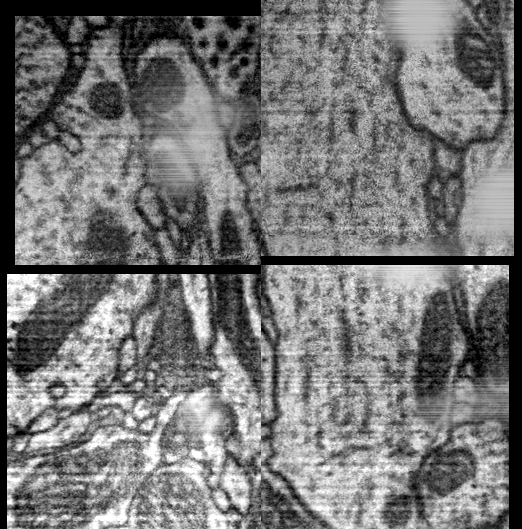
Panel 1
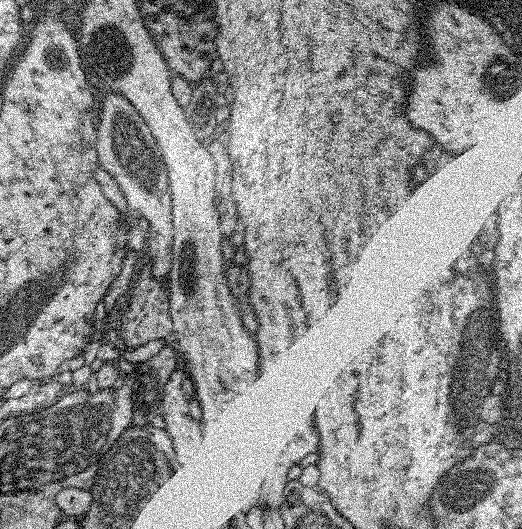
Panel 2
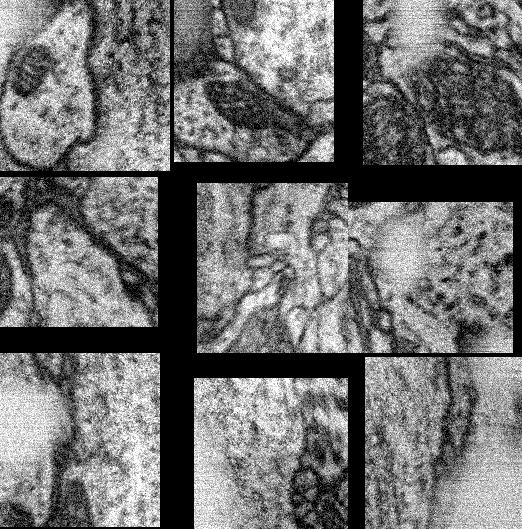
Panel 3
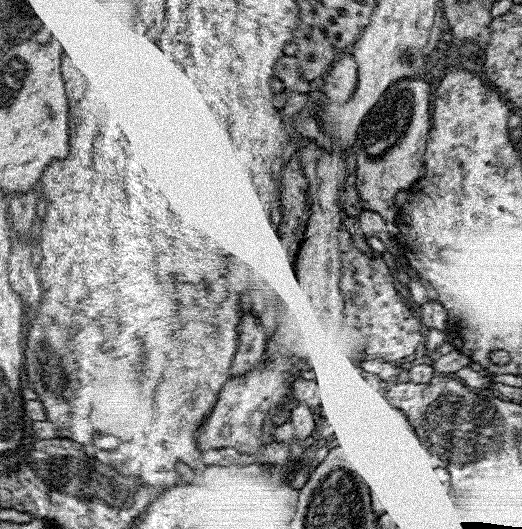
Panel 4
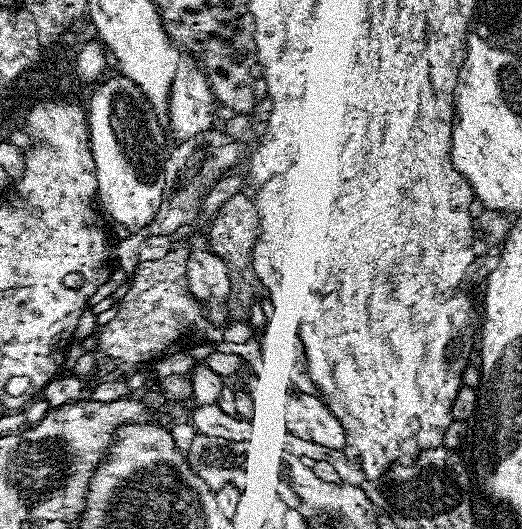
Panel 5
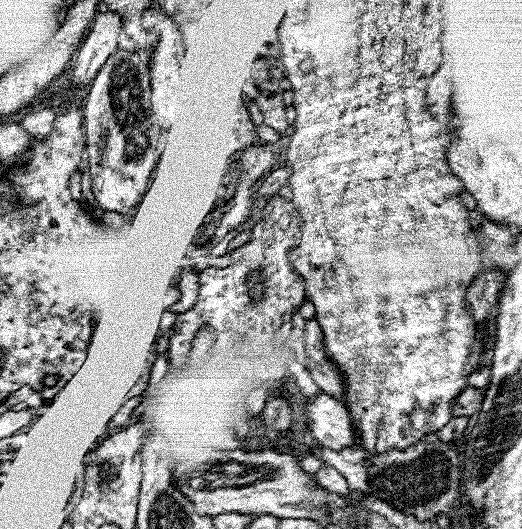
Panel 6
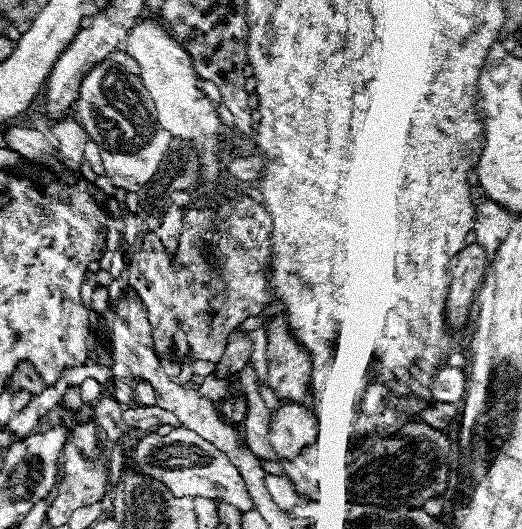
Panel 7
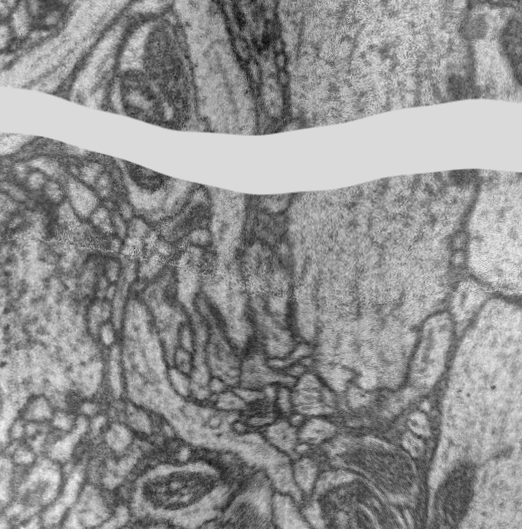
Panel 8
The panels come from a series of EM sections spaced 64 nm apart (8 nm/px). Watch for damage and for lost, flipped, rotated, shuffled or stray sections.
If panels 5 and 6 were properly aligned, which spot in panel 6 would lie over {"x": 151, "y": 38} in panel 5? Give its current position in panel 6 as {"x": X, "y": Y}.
{"x": 147, "y": 16}

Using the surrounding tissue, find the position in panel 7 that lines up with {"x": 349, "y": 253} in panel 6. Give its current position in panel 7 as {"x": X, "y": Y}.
{"x": 319, "y": 251}

